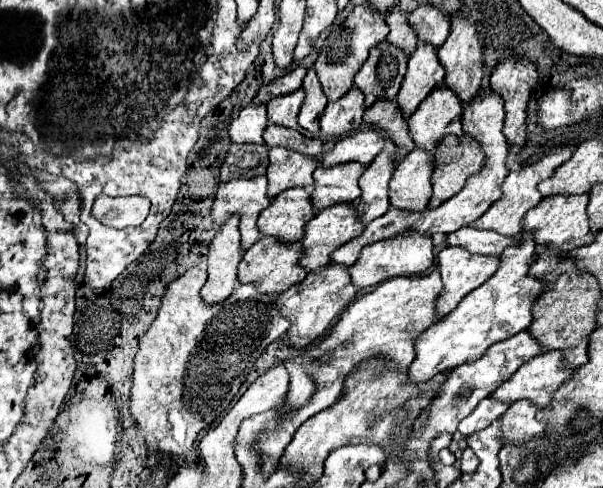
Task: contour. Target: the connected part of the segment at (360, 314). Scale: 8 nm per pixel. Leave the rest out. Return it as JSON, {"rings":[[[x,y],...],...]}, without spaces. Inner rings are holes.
{"rings":[[[437,267],[415,277],[387,279],[381,285],[377,285],[371,293],[365,293],[359,299],[355,299],[351,307],[343,311],[341,319],[331,329],[331,333],[315,349],[311,349],[303,357],[297,357],[297,361],[307,363],[307,371],[317,383],[317,393],[297,413],[289,413],[289,421],[285,417],[285,425],[281,427],[281,433],[269,433],[269,437],[261,437],[261,453],[265,453],[265,469],[273,469],[273,465],[279,463],[285,447],[289,445],[289,441],[293,439],[295,431],[303,421],[307,421],[311,415],[319,413],[321,409],[337,401],[337,397],[341,395],[343,379],[353,371],[353,365],[357,365],[357,361],[363,361],[373,353],[385,353],[405,369],[411,365],[411,361],[415,359],[417,337],[425,329],[429,329],[429,325],[435,325],[439,321],[437,297],[441,295],[441,291],[443,291],[443,283]],[[343,343],[347,343],[345,349],[341,347]],[[325,351],[333,351],[333,361],[329,363],[329,367],[315,367],[313,359],[321,357],[321,353]]]}

